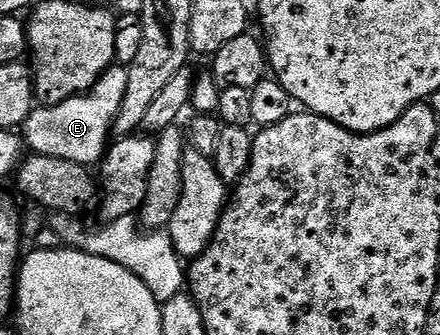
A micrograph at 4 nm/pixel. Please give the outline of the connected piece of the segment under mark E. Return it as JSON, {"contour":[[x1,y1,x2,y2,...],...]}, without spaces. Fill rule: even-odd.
{"contour":[[115,63,104,71,88,93,65,99,65,103,35,107,21,126,26,148,31,153,53,155,53,159,69,159,88,167,98,166,103,154,108,152,117,111,121,111,121,103,125,99,125,87,129,87,127,70,122,64]]}

